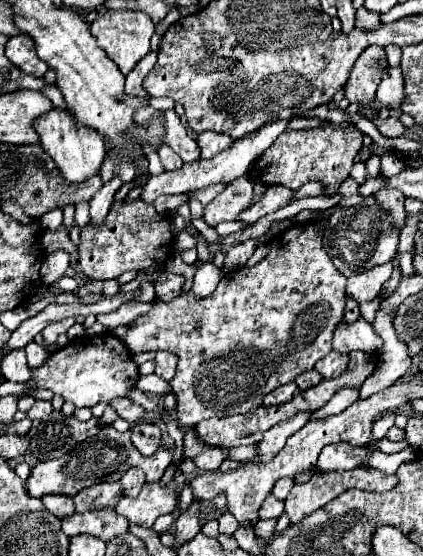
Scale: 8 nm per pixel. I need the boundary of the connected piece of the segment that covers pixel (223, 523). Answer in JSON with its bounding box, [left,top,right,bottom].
[218,513,240,535]

